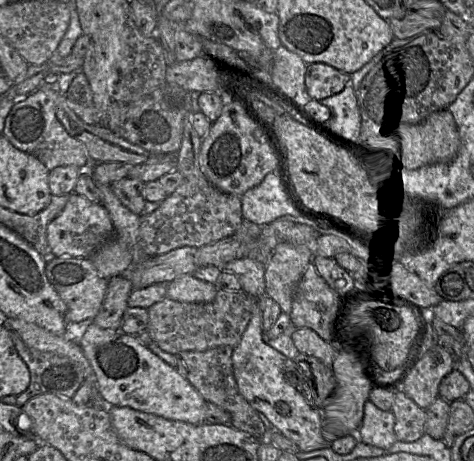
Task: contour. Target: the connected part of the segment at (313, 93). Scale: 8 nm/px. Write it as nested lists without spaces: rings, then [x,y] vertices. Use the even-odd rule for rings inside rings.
[[[325,63],[307,64],[305,86],[311,99],[322,100],[341,92],[350,80],[348,73]]]

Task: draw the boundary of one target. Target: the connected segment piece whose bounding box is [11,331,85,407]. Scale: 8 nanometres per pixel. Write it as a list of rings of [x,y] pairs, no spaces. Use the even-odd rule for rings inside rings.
[[[11,331],[11,338],[30,372],[30,384],[17,396],[17,406],[22,407],[29,399],[46,393],[73,398],[85,380],[79,366],[67,357],[28,347],[16,332]]]

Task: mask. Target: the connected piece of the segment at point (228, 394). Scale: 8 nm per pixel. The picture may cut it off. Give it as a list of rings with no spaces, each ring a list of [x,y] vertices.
[[[222,345],[206,351],[183,351],[175,355],[176,370],[204,398],[231,414],[231,426],[255,437],[264,435],[266,428],[257,415],[257,411],[240,394],[233,373],[233,347]]]

